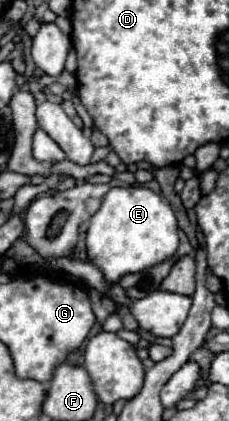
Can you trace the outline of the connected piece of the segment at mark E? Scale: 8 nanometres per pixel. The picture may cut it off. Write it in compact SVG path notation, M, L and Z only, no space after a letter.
M146 186L110 188L100 210L90 218L86 234L88 260L96 264L108 282L120 280L124 274L142 272L170 256L178 248L178 224L170 204Z

